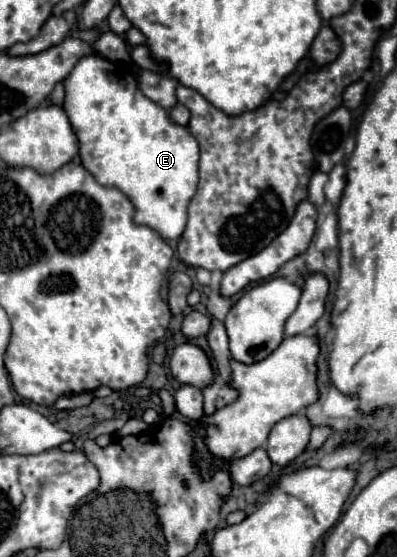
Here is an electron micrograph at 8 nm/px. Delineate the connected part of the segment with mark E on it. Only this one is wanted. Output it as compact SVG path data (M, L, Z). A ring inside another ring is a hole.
M92 53L82 57L72 73L64 81L66 99L64 111L70 119L72 131L80 141L82 165L102 183L120 189L134 205L134 223L146 225L160 233L164 239L178 239L186 227L186 209L198 187L198 161L200 149L192 133L170 121L168 111L150 101L138 87L134 73L124 65L108 61L106 57Z

